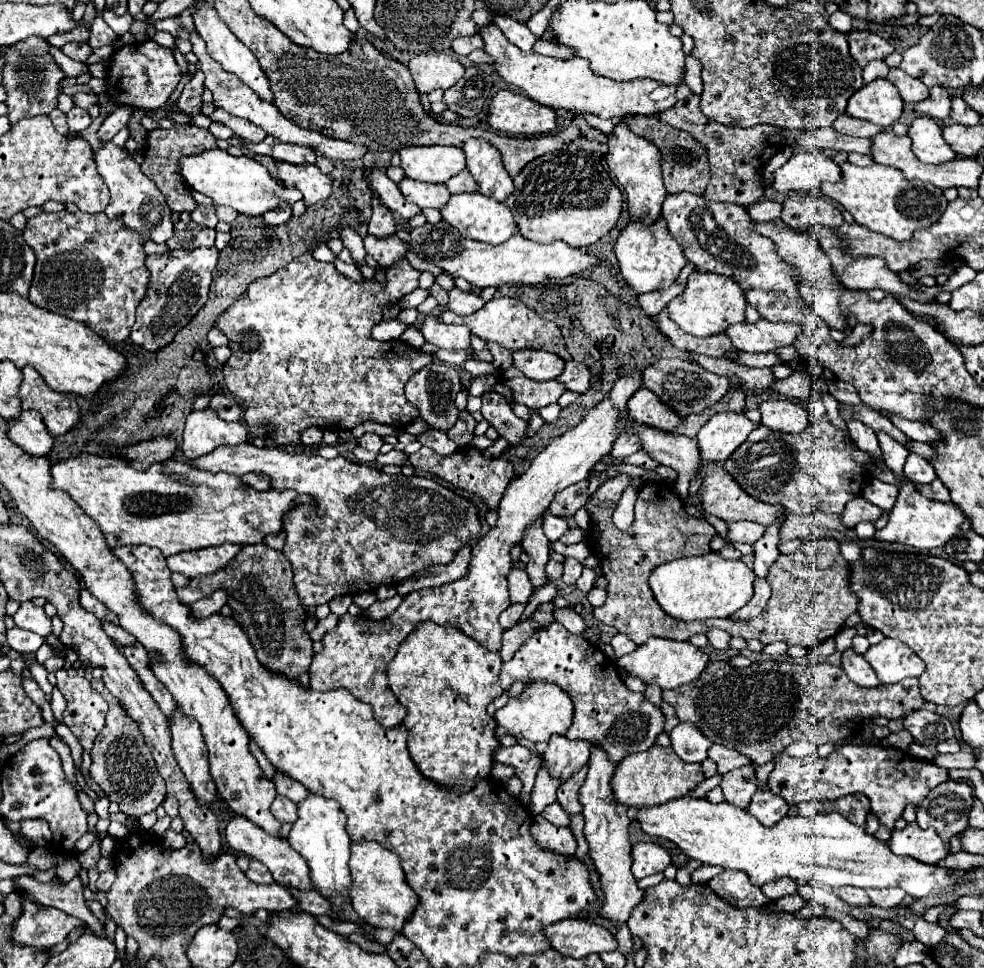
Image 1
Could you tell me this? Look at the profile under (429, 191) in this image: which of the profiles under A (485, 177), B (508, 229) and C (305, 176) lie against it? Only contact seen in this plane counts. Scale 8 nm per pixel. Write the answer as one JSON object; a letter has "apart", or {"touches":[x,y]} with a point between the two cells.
{"A":"apart","B":{"touches":[446,202]},"C":"apart"}

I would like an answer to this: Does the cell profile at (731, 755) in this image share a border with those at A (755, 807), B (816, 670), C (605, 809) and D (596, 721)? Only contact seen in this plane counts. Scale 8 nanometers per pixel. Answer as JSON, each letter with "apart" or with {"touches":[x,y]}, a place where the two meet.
{"A":"apart","B":{"touches":[734,749]},"C":"apart","D":"apart"}

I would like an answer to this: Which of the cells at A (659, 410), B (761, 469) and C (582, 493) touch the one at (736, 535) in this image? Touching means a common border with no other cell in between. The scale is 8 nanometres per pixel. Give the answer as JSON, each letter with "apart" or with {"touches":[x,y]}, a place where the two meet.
{"A":"apart","B":"apart","C":"apart"}

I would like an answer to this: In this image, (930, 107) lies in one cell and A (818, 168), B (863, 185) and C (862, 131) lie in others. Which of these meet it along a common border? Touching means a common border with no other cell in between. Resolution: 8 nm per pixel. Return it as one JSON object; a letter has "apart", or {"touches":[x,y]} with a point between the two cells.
{"A":"apart","B":"apart","C":"apart"}

